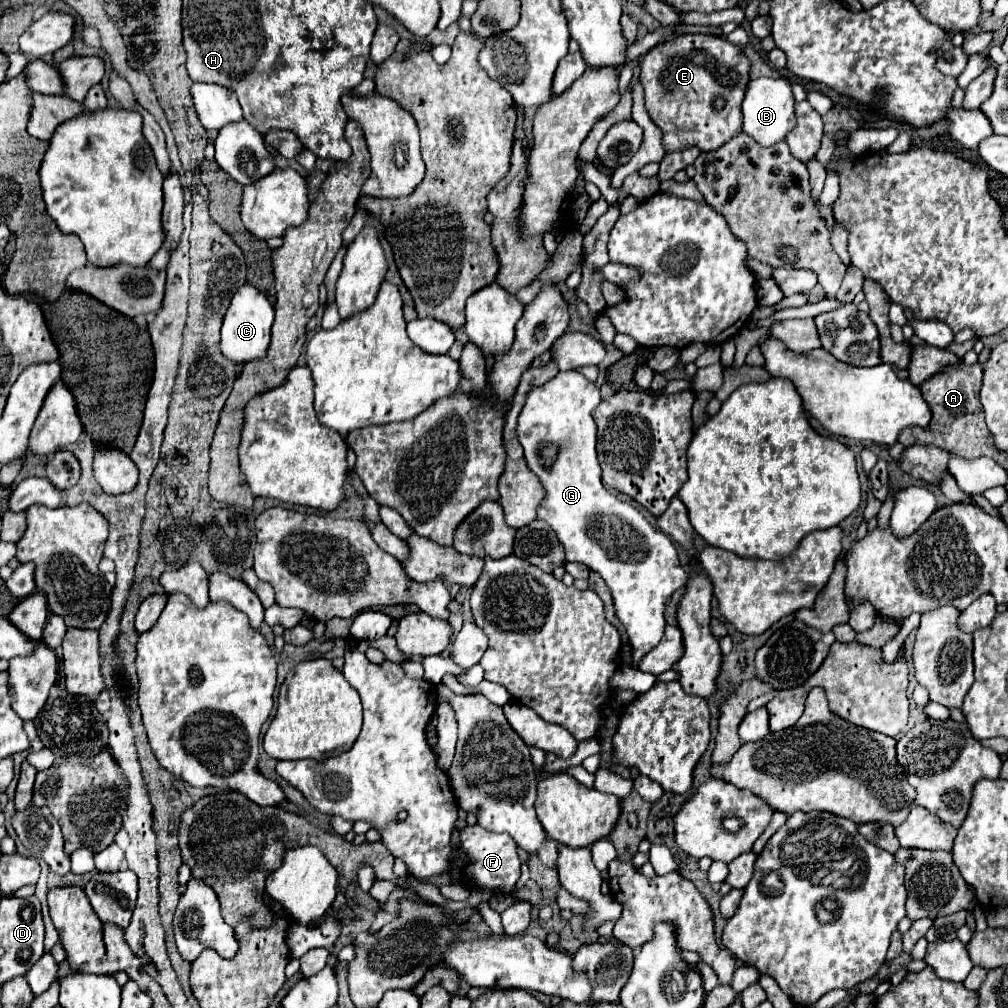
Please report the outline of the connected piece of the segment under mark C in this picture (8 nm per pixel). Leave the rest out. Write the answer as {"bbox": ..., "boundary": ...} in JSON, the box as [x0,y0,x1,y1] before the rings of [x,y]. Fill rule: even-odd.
{"bbox":[221,285,273,363],"boundary":[[[253,285],[239,287],[223,319],[221,353],[235,363],[247,363],[251,359],[263,357],[269,347],[271,325],[273,325],[273,305],[267,301],[267,297],[261,291],[257,291]]]}

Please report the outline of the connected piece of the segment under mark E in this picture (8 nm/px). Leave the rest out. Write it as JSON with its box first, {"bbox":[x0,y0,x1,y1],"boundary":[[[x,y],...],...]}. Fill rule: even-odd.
{"bbox":[641,35,751,151],"boundary":[[[677,35],[655,45],[641,59],[641,83],[645,87],[645,109],[655,125],[663,131],[665,151],[677,151],[697,145],[701,151],[713,151],[729,137],[741,131],[741,101],[749,83],[751,61],[725,37],[713,35]]]}

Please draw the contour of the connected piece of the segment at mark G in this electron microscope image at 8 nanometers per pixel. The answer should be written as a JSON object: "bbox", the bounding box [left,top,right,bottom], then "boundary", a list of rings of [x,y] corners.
{"bbox":[517,371,687,667],"boundary":[[[561,371],[543,387],[529,391],[529,397],[519,415],[517,435],[525,449],[525,459],[527,459],[529,469],[539,477],[539,481],[547,493],[545,499],[537,507],[537,519],[545,521],[555,531],[557,539],[563,545],[567,561],[583,563],[605,579],[607,587],[613,593],[617,617],[625,625],[631,645],[635,649],[633,667],[637,667],[639,659],[661,641],[663,629],[665,629],[665,619],[663,619],[665,601],[671,597],[671,593],[675,589],[679,589],[687,583],[687,571],[685,571],[671,539],[665,533],[657,531],[641,515],[641,511],[637,507],[633,507],[627,501],[621,501],[617,495],[609,493],[603,487],[601,467],[599,467],[597,451],[595,451],[597,427],[591,417],[591,411],[599,403],[601,403],[599,389],[593,381],[589,381],[587,377],[583,377],[577,371]]]}

